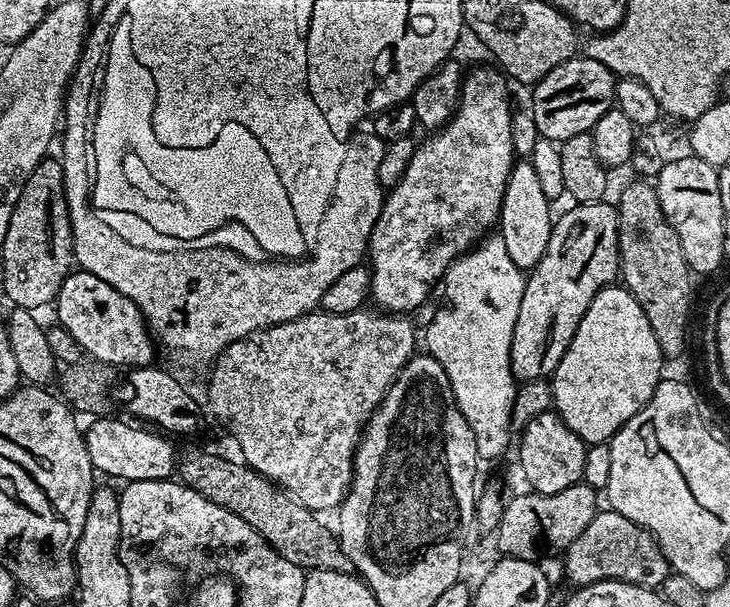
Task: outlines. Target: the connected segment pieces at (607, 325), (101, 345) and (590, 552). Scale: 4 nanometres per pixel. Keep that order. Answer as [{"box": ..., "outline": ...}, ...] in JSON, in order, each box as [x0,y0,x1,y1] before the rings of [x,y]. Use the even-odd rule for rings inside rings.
[{"box":[550,286,666,445],"outline":[[[623,286],[603,288],[594,298],[594,302],[590,302],[586,314],[582,314],[582,322],[578,322],[578,330],[574,334],[574,338],[570,342],[566,354],[562,354],[562,362],[558,362],[555,372],[550,377],[552,408],[556,415],[562,418],[562,422],[566,422],[566,426],[570,426],[570,430],[574,430],[574,434],[578,434],[578,438],[584,440],[585,445],[602,444],[611,441],[612,435],[622,426],[626,426],[626,422],[630,422],[630,418],[634,418],[634,414],[638,414],[638,410],[642,410],[642,406],[646,406],[650,402],[650,398],[654,394],[658,382],[662,379],[663,372],[660,371],[663,370],[664,363],[666,363],[664,351],[660,349],[658,338],[654,338],[654,330],[650,330],[650,318],[646,318],[642,306],[638,306],[636,299]]]},{"box":[54,270,153,366],"outline":[[[72,270],[62,282],[61,290],[54,301],[54,309],[59,327],[65,328],[78,342],[85,357],[101,360],[115,366],[148,366],[153,363],[152,344],[148,321],[126,298],[126,294],[118,294],[110,282],[102,282],[94,274],[83,270]]]},{"box":[563,510,670,590],"outline":[[[611,510],[597,511],[596,517],[590,522],[590,526],[586,526],[586,530],[582,530],[582,534],[578,534],[578,538],[574,538],[574,542],[568,547],[568,551],[563,553],[563,560],[564,572],[568,575],[568,580],[572,586],[583,586],[603,580],[621,580],[656,590],[663,585],[664,579],[668,577],[670,571],[668,559],[662,554],[656,539],[642,526],[630,522],[630,518],[622,518],[622,514]]]}]

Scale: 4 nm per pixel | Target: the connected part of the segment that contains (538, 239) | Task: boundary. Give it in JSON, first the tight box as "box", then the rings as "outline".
{"box":[498,162,554,270],"outline":[[[530,162],[513,163],[500,207],[498,235],[502,242],[506,242],[506,254],[510,254],[514,266],[521,270],[531,270],[542,258],[542,254],[546,254],[554,223],[552,208],[553,205],[546,198],[546,194],[542,194],[542,185],[534,166]]]}

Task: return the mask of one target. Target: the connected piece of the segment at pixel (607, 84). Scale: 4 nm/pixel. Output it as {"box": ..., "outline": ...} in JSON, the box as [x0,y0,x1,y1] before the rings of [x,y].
{"box":[531,54,617,142],"outline":[[[577,54],[554,66],[531,89],[532,124],[545,140],[563,142],[574,138],[574,134],[592,132],[595,124],[617,103],[617,77],[602,62]]]}

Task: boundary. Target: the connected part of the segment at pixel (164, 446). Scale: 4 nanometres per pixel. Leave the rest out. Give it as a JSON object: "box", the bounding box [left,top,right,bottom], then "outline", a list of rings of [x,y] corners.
{"box":[84,419,176,482],"outline":[[[93,419],[84,432],[86,450],[90,450],[90,462],[97,473],[105,472],[119,482],[130,480],[167,480],[176,468],[176,448],[167,435],[156,430],[124,420]]]}

